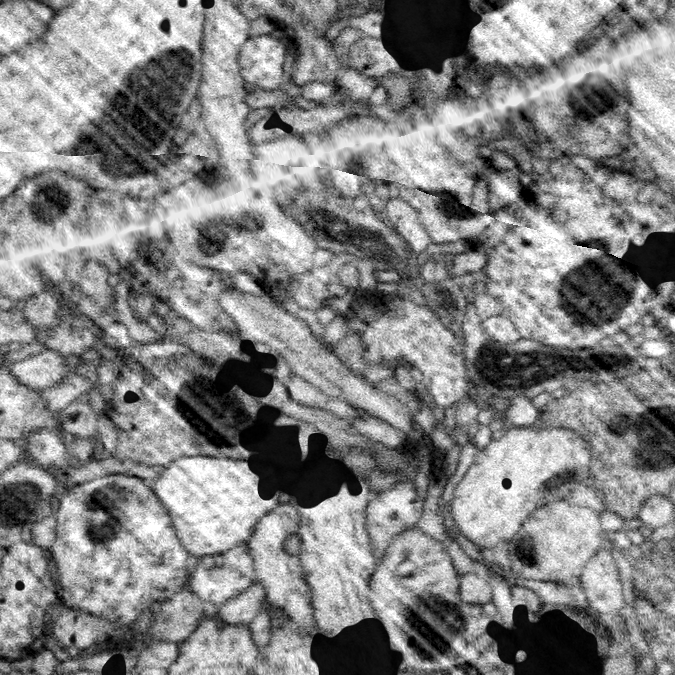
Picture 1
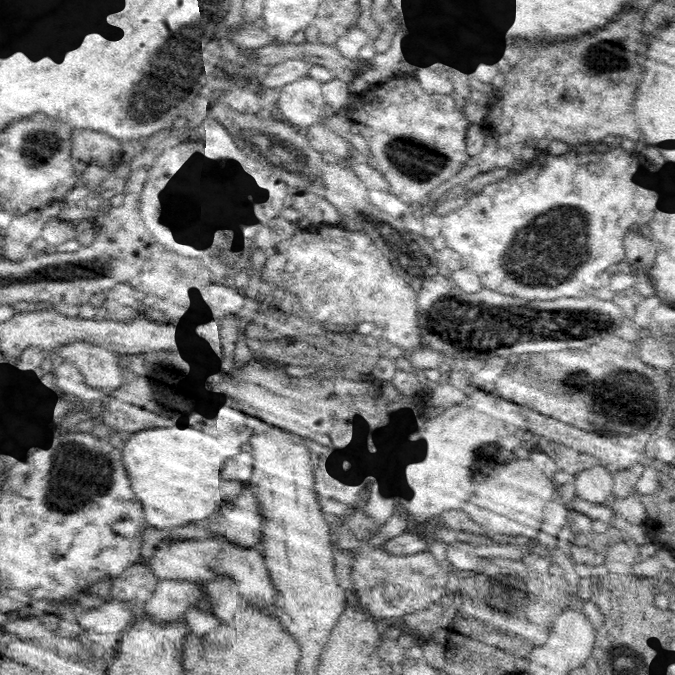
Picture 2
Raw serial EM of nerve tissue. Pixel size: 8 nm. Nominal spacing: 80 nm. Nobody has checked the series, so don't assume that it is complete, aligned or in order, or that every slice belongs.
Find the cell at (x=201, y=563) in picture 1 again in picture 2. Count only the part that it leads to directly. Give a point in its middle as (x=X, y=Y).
(x=238, y=521)

